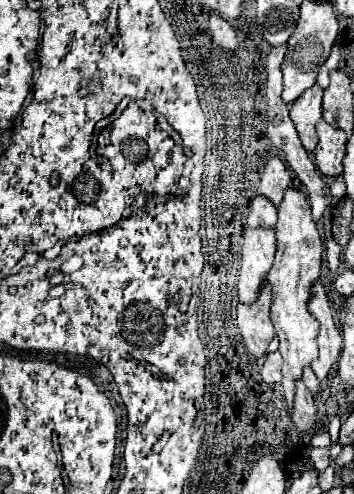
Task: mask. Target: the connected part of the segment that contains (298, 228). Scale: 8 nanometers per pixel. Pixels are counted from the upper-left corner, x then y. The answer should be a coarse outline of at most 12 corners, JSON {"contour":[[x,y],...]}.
{"contour":[[299,187],[279,205],[269,271],[287,411],[317,359],[309,313],[323,241]]}

